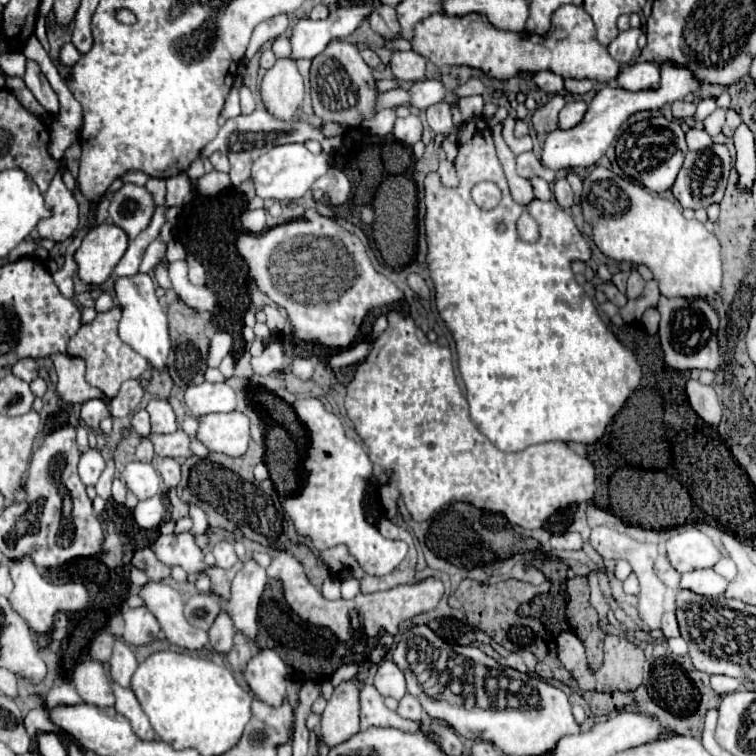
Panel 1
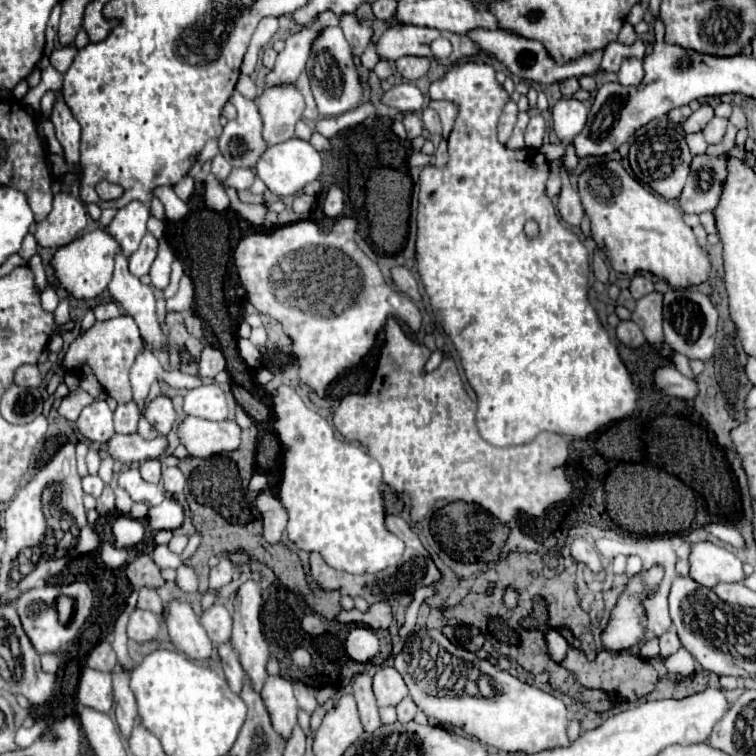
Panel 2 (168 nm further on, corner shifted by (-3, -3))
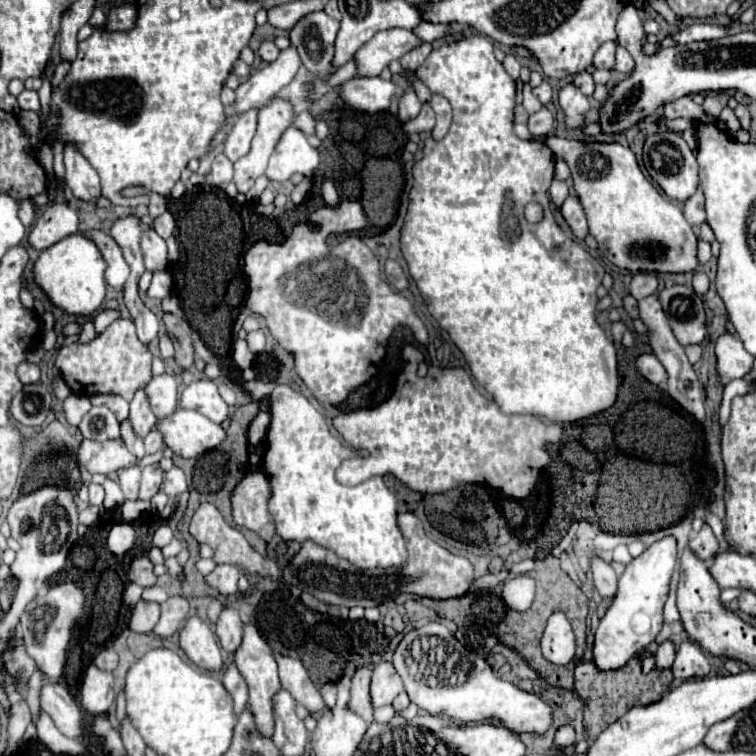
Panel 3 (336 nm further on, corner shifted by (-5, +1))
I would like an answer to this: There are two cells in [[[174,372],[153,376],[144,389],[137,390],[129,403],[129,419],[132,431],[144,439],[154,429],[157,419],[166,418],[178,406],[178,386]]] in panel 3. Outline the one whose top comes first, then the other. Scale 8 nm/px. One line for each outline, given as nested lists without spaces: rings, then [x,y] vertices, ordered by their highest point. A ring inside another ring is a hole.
[[[160,371],[144,387],[150,410],[156,419],[166,418],[176,411],[176,406],[178,406],[176,378],[174,372],[163,374],[163,371]]]
[[[137,390],[134,399],[129,403],[129,419],[132,431],[144,439],[154,429],[157,419],[150,410],[146,391]]]

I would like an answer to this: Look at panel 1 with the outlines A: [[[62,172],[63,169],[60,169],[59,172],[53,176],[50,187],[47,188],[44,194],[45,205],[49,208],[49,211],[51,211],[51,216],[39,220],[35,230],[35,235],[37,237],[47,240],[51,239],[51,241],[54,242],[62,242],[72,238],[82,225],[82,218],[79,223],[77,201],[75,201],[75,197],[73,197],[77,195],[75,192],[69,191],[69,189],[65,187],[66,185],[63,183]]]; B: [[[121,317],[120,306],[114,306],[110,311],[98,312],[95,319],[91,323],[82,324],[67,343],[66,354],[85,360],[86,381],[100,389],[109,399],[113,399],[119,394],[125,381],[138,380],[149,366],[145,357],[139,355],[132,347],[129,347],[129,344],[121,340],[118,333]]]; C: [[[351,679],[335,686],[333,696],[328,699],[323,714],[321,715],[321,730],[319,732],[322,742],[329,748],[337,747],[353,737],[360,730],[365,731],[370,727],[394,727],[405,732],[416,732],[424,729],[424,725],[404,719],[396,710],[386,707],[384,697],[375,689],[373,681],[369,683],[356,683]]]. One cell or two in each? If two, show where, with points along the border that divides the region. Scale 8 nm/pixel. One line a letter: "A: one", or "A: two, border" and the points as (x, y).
A: one
B: one
C: two, border (361, 683), (358, 693), (360, 729)

